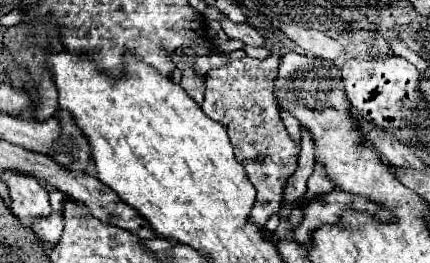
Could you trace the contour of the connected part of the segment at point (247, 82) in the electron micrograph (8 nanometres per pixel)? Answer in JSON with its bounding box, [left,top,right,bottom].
[203,41,301,227]

